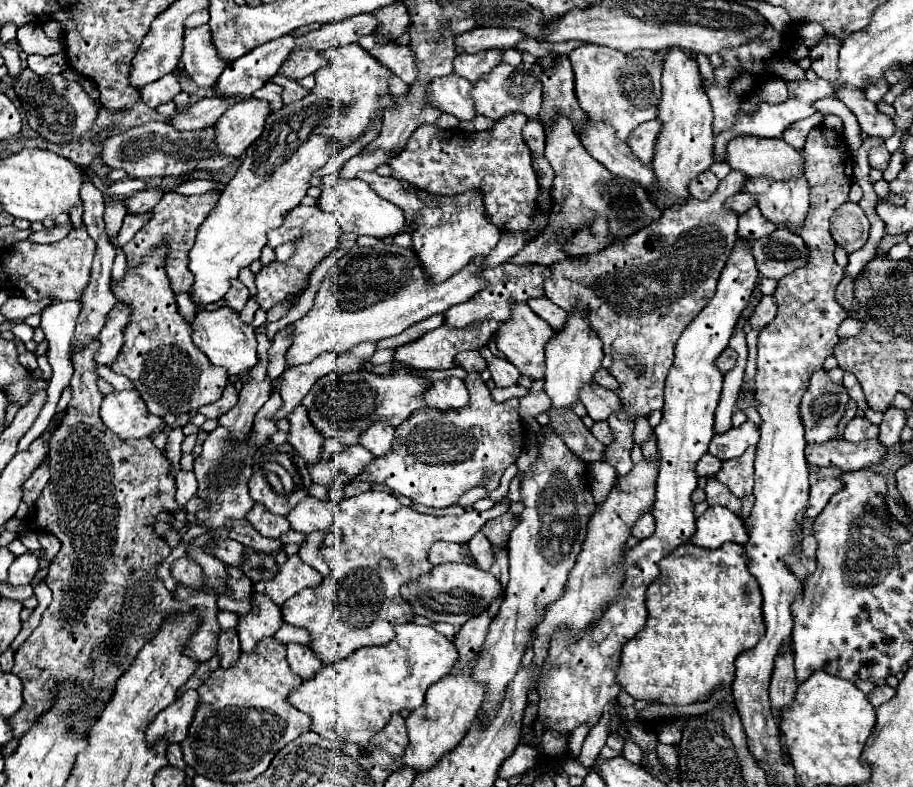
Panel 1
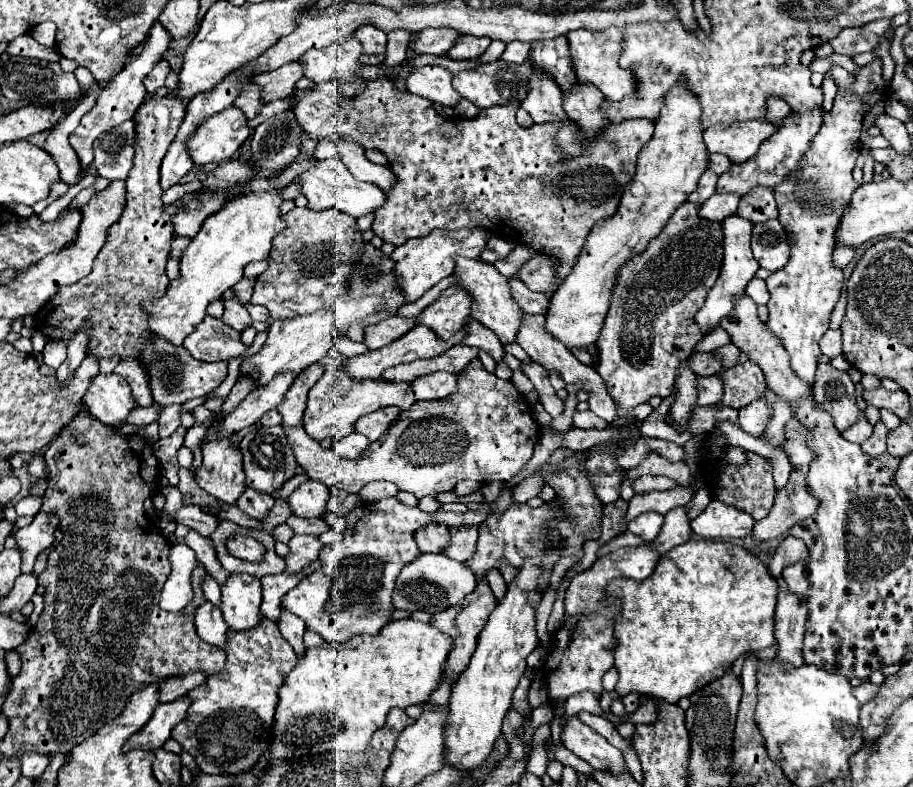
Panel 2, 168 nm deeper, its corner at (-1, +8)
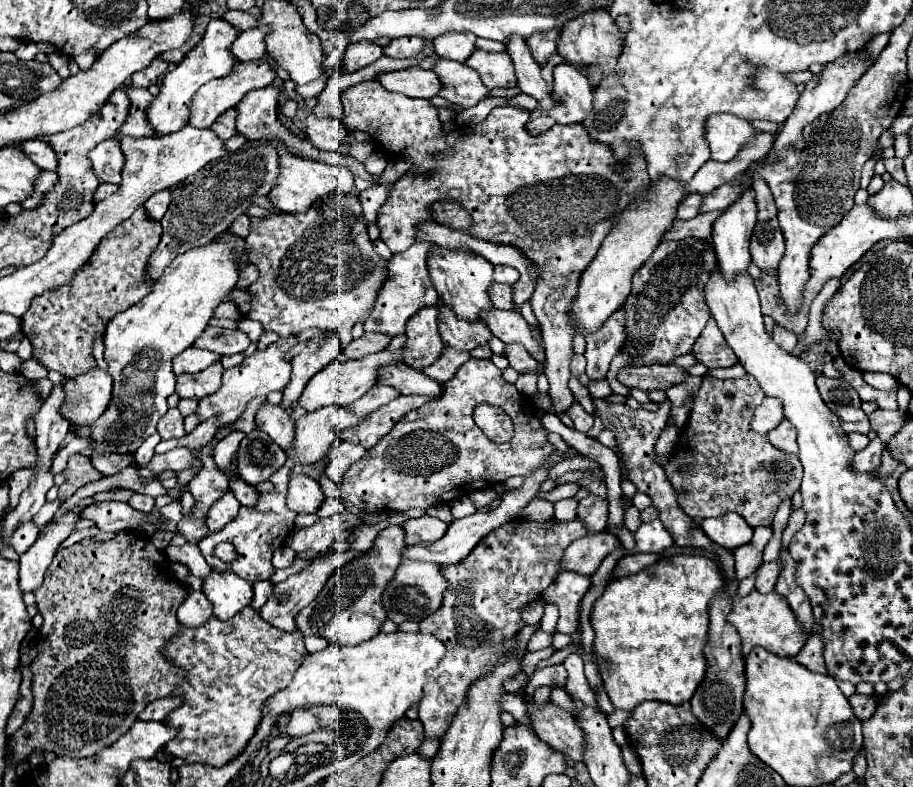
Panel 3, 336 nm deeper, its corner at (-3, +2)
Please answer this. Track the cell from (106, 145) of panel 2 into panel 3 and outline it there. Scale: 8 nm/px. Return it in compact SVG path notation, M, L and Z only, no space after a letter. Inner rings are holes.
M112 138L100 142L92 152L90 152L90 162L94 174L102 182L120 182L120 172L124 166L124 154L120 150L120 144Z

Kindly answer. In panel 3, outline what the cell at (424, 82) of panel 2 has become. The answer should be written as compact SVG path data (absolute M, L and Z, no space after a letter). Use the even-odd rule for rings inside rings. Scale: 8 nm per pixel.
M420 66L398 70L398 72L382 72L376 76L380 84L390 92L400 92L410 98L432 98L440 92L440 80L432 70L422 70Z

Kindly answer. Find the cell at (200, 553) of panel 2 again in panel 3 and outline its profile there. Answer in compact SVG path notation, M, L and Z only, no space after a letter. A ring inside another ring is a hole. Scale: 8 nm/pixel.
M182 518L176 528L178 534L182 534L188 542L200 542L208 534L206 522L202 518Z

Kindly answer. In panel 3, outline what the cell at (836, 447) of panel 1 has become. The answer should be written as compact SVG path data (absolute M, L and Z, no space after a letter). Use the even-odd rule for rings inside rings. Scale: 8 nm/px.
M783 419L782 422L768 434L770 443L789 454L798 454L797 431L796 428Z

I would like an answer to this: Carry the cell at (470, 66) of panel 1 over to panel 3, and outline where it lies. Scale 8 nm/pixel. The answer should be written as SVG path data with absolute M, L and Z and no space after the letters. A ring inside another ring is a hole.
M442 34L440 38L434 40L436 54L448 60L456 62L466 62L466 58L474 50L476 36L474 34Z

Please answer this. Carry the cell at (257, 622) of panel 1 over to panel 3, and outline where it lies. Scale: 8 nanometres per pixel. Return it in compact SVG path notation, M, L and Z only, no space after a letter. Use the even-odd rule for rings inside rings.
M212 570L210 576L204 578L202 592L212 602L214 616L220 620L232 618L252 602L252 586L236 578L232 570L224 570L224 574Z

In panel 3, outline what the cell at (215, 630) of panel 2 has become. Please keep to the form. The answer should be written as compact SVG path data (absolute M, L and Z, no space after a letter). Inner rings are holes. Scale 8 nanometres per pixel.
M190 592L186 596L186 600L180 604L176 616L184 626L192 626L192 628L200 626L212 616L212 604L208 602L208 598L204 594Z

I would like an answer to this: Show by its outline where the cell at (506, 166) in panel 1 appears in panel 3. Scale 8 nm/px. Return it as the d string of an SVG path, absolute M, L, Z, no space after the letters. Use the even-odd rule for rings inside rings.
M378 80L350 86L342 94L342 104L346 110L348 130L364 130L376 144L384 146L388 152L392 150L396 158L414 162L414 168L390 188L388 198L378 212L380 240L390 248L392 254L404 252L412 246L420 220L432 220L428 212L430 204L460 202L472 214L472 236L496 244L516 246L520 248L524 258L528 258L532 278L536 278L536 290L530 298L530 304L540 324L546 348L544 374L550 382L548 396L552 400L552 412L558 416L564 414L574 402L574 396L568 388L568 378L570 360L574 356L572 338L576 334L572 334L572 326L568 326L568 306L572 306L572 298L576 298L576 282L580 280L580 270L584 270L584 266L592 262L596 250L600 248L600 242L604 240L604 234L612 230L612 222L616 222L616 216L624 212L640 192L648 188L646 184L650 178L646 172L646 160L640 156L632 156L628 160L628 166L620 166L608 146L588 140L588 132L582 124L554 124L548 132L530 136L526 129L530 112L514 106L494 108L488 118L476 126L444 132L438 120L438 110L428 100L416 100L384 90Z

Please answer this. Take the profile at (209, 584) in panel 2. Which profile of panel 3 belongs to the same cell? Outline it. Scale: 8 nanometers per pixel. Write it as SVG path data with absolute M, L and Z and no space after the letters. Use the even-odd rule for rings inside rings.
M186 542L183 546L168 546L166 554L170 558L174 558L176 562L186 564L190 568L190 572L200 576L200 578L206 578L210 574L210 566L206 564L204 556L200 554L200 550L195 543Z

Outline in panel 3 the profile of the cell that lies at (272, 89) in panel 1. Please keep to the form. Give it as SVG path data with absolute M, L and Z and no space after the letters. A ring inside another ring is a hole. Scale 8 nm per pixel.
M232 108L232 110L226 110L224 114L220 114L220 118L216 118L216 122L210 128L220 140L228 140L236 134L234 122L236 122L236 110Z

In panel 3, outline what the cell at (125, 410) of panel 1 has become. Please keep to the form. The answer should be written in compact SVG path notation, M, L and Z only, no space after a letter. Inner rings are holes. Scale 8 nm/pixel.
M100 368L68 378L64 382L64 406L60 406L60 414L74 426L94 422L108 408L110 392L112 378Z

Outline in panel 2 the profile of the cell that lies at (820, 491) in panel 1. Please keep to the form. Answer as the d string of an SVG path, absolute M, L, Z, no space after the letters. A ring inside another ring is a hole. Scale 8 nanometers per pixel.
M794 470L788 484L778 490L776 502L764 520L754 524L754 536L758 540L770 540L776 536L788 534L788 530L798 522L810 516L818 508L818 498L814 498L804 480L794 480Z

